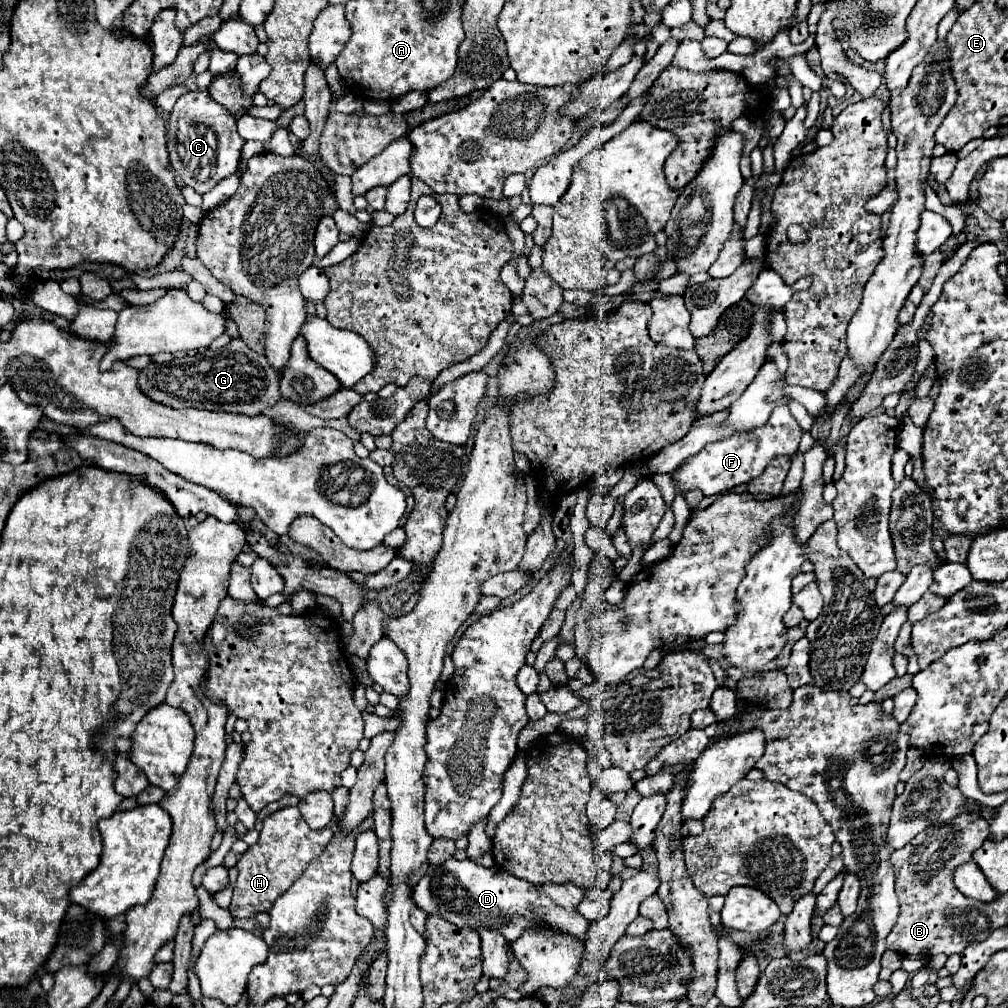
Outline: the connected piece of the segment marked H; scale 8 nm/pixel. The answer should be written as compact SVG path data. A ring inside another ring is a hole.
M287 806L263 820L263 828L257 844L253 844L237 862L239 876L233 888L233 900L229 912L235 918L251 918L257 912L269 912L279 896L283 896L313 862L323 848L333 838L331 828L323 828L319 832L311 830L303 820L297 806Z

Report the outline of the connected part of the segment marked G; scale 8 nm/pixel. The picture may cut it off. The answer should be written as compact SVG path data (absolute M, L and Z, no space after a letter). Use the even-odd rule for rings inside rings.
M239 336L219 350L207 350L197 356L175 358L169 364L151 362L139 370L139 388L151 400L169 408L203 408L231 414L259 416L265 408L279 402L279 374L275 374L263 354L253 352Z

